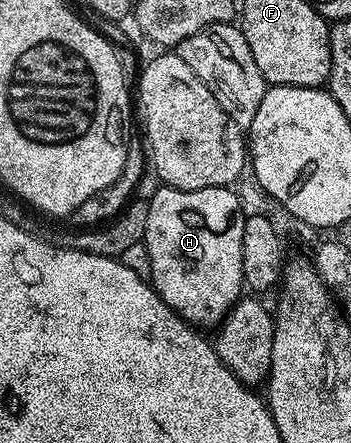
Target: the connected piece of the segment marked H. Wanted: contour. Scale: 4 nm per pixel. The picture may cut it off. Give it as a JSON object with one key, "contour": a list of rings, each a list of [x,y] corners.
{"contour":[[[159,186],[152,196],[149,196],[147,209],[149,210],[149,226],[147,227],[146,245],[149,250],[149,258],[153,262],[153,271],[151,271],[150,283],[153,285],[155,292],[164,302],[175,311],[182,320],[186,320],[192,326],[198,326],[200,329],[207,330],[207,327],[218,326],[226,319],[228,312],[234,307],[235,303],[242,297],[244,289],[243,268],[244,268],[244,222],[246,220],[246,211],[243,212],[241,202],[238,196],[230,187],[213,187],[202,188],[201,190],[181,190],[180,188],[169,188]]]}

